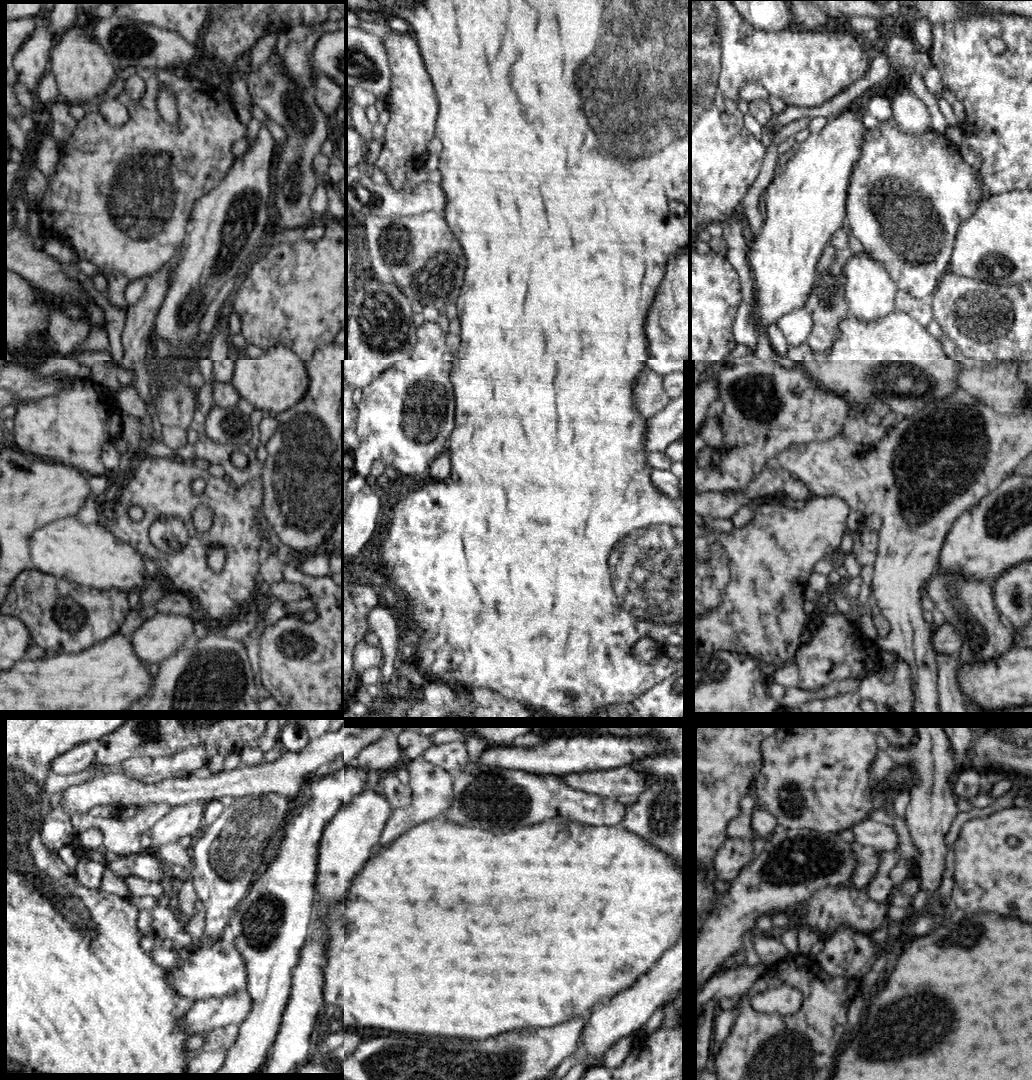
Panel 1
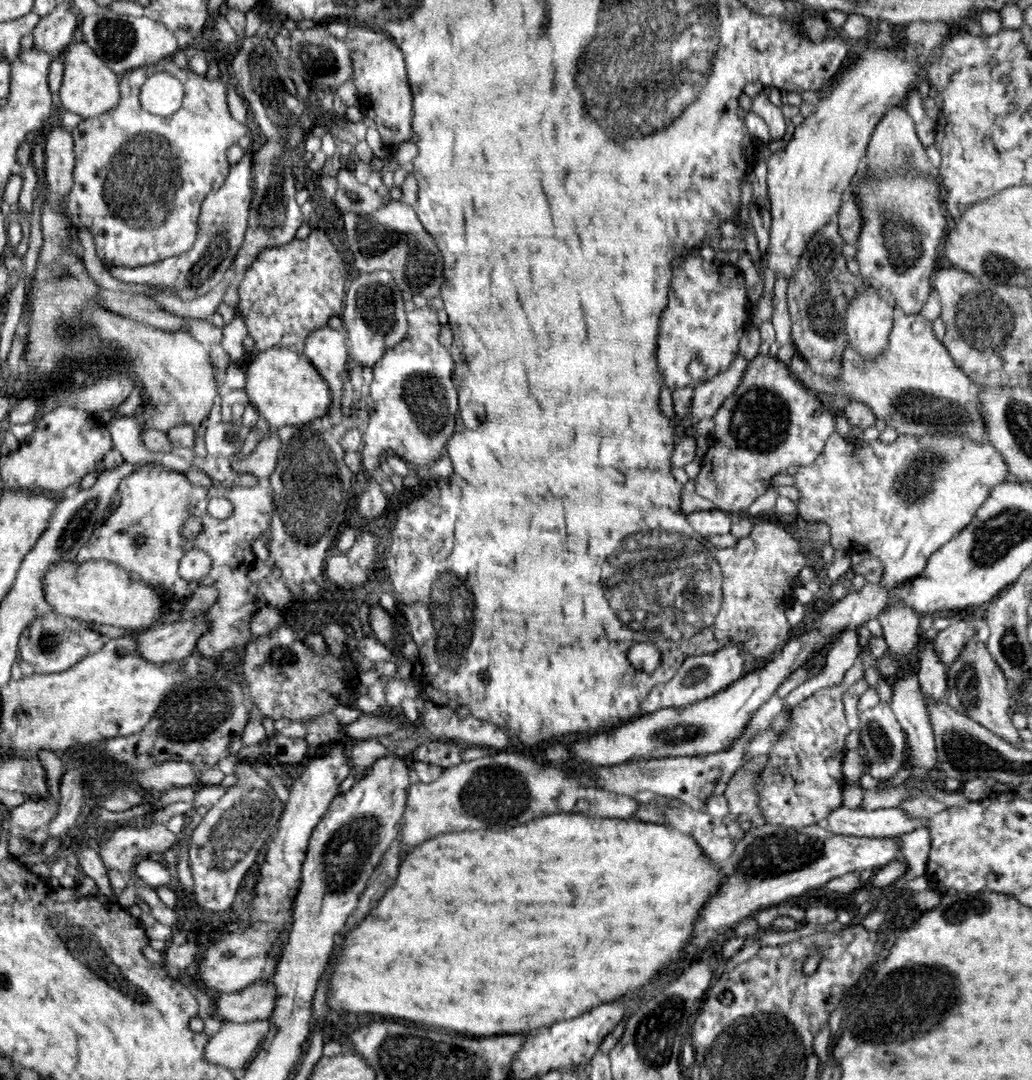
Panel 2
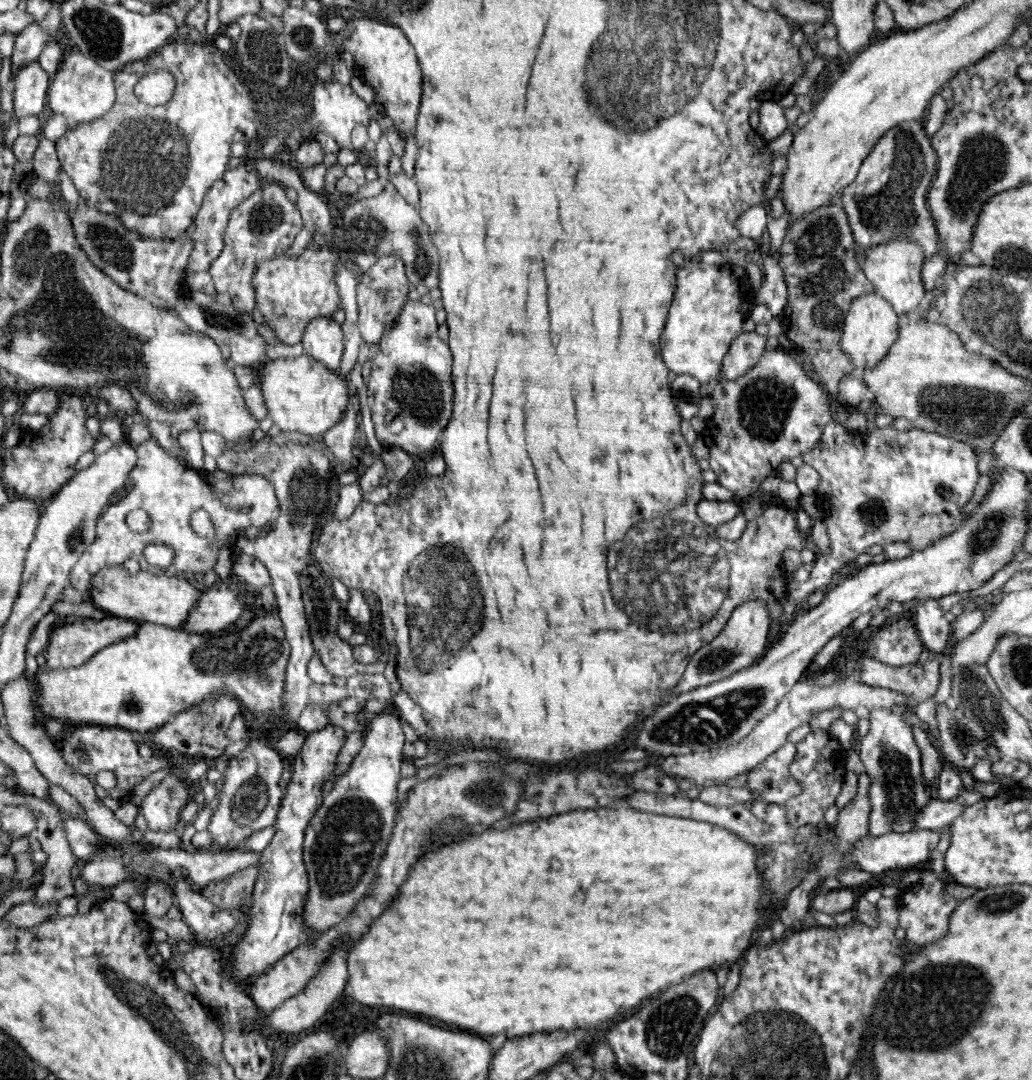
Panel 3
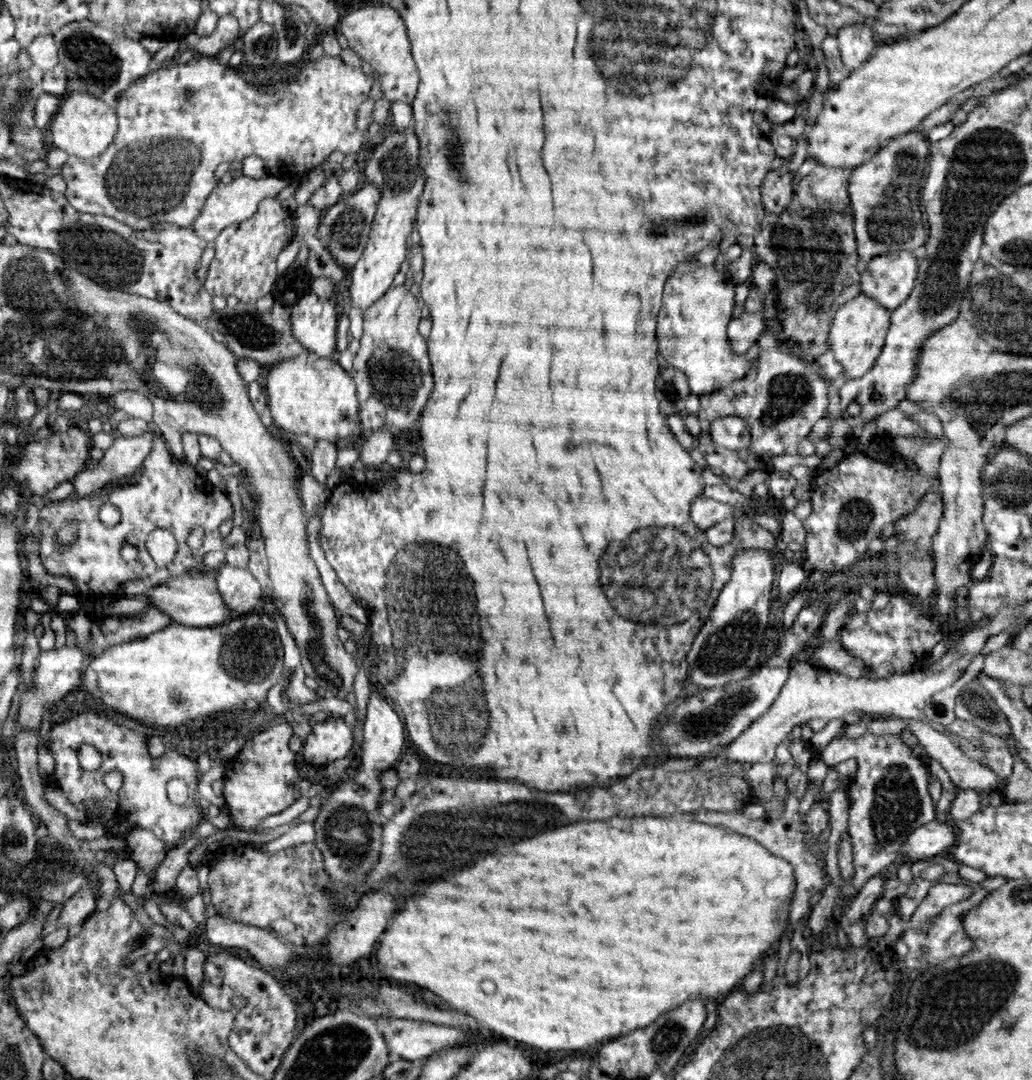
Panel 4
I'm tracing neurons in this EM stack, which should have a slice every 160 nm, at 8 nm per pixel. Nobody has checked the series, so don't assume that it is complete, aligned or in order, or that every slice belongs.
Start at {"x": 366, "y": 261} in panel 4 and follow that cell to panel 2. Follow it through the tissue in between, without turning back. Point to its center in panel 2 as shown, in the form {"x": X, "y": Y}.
{"x": 375, "y": 316}

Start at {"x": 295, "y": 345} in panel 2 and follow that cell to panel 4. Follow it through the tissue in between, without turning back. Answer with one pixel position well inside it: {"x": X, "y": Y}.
{"x": 291, "y": 287}

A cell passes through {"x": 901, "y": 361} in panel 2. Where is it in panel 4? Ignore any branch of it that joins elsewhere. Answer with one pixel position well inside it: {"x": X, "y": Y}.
{"x": 978, "y": 391}

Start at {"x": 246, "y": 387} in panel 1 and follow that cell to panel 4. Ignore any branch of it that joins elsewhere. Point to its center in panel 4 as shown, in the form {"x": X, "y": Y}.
{"x": 308, "y": 394}

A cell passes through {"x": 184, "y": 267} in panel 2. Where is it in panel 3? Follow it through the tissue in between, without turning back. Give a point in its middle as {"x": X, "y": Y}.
{"x": 224, "y": 196}

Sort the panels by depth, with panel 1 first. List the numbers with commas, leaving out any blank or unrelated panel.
1, 2, 3, 4

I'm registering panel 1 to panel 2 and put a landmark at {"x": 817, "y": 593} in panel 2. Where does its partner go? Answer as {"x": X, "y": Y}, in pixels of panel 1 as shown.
{"x": 827, "y": 575}

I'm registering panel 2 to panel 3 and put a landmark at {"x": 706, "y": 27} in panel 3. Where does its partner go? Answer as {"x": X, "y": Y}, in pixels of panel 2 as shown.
{"x": 708, "y": 15}

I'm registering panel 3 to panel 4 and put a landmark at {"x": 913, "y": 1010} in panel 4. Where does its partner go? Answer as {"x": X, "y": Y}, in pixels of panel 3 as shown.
{"x": 909, "y": 1007}

